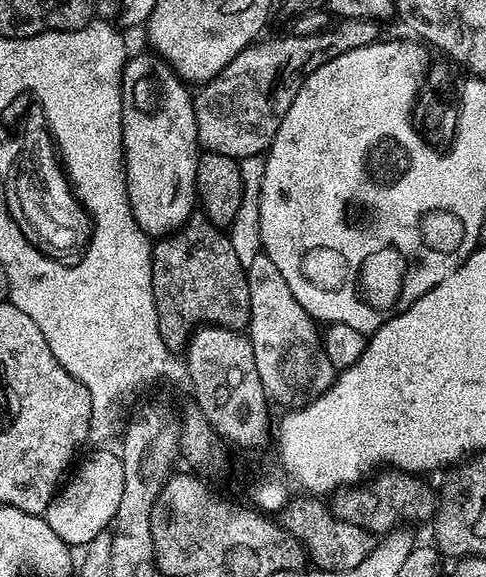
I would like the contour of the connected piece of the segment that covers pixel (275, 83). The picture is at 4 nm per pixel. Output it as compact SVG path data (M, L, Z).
M341 17L327 28L306 31L297 37L257 40L246 46L217 77L201 84L194 97L198 139L209 153L221 153L235 159L267 154L278 127L302 83L318 67L351 49L366 47L381 40L381 22L372 19Z

